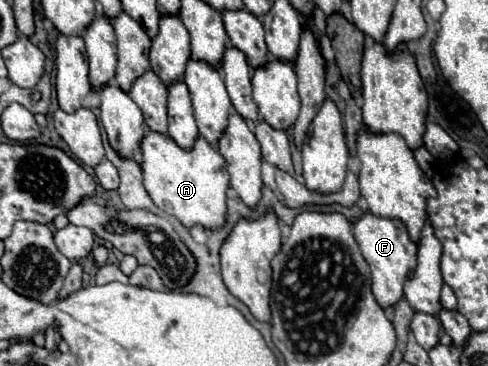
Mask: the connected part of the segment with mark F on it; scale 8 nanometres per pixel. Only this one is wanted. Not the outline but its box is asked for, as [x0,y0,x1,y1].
[354,212,416,308]

